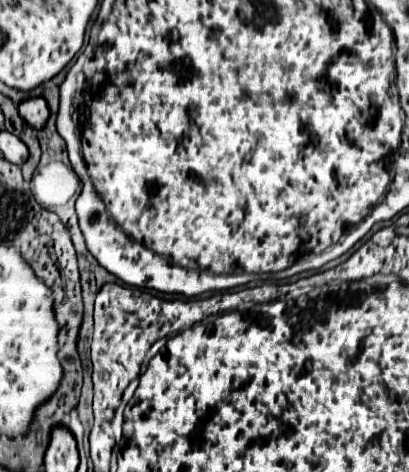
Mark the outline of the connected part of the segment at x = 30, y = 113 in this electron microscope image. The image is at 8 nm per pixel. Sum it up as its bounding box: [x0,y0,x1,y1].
[19,97,49,131]

